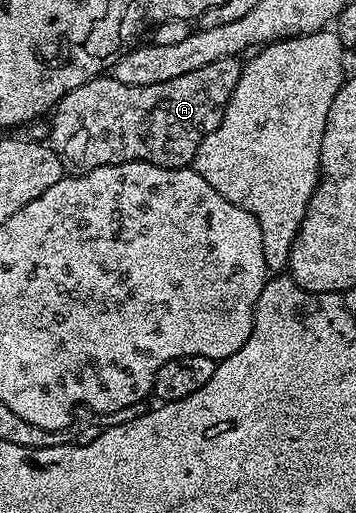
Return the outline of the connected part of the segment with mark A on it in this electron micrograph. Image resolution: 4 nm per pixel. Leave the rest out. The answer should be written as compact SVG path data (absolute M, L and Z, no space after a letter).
M228 57L226 59L220 59L208 67L200 67L200 71L188 71L188 75L180 75L180 79L168 79L168 83L148 83L144 87L132 87L128 83L120 83L113 75L94 77L88 83L76 87L76 91L68 91L68 95L64 95L64 99L60 99L57 105L54 106L52 116L48 121L48 144L51 149L56 151L63 170L70 175L87 173L96 167L108 167L109 165L132 163L133 161L147 161L165 169L185 169L193 166L194 156L200 147L200 143L212 131L216 131L216 127L220 127L220 119L224 119L226 105L229 103L232 91L240 79L242 67L243 62L238 57Z

